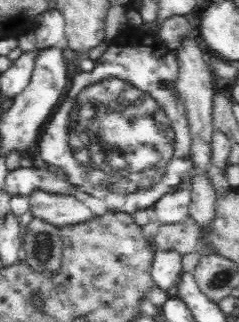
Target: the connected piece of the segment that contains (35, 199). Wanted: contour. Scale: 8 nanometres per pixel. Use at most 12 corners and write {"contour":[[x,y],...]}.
{"contour":[[35,190],[27,197],[33,217],[65,226],[95,212],[75,194]]}

